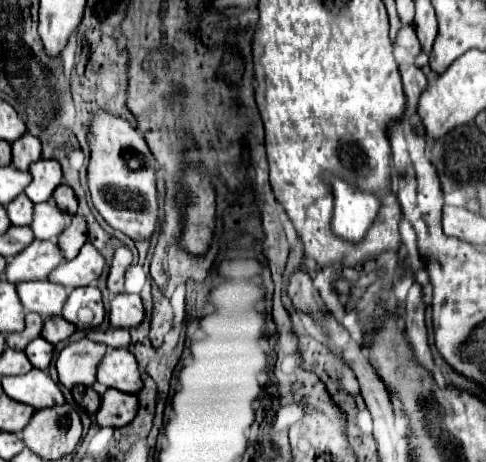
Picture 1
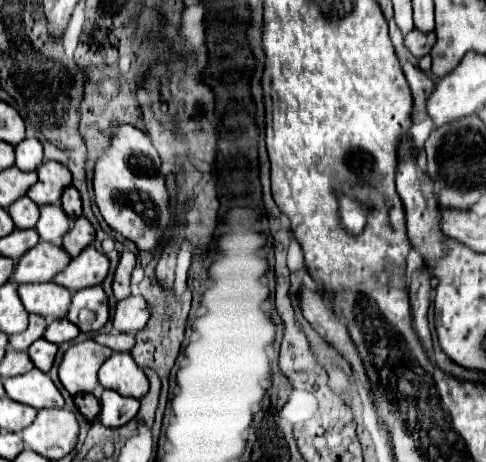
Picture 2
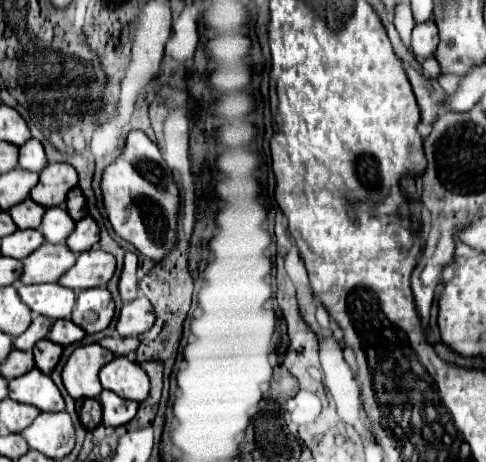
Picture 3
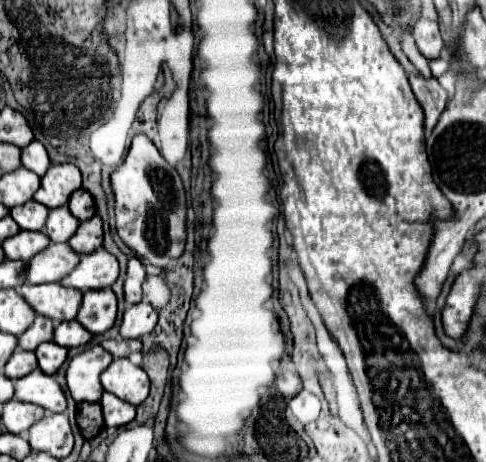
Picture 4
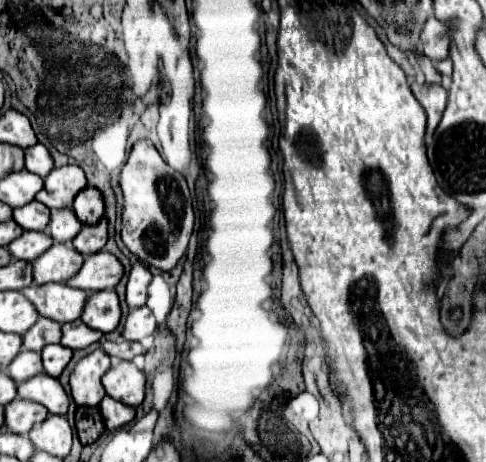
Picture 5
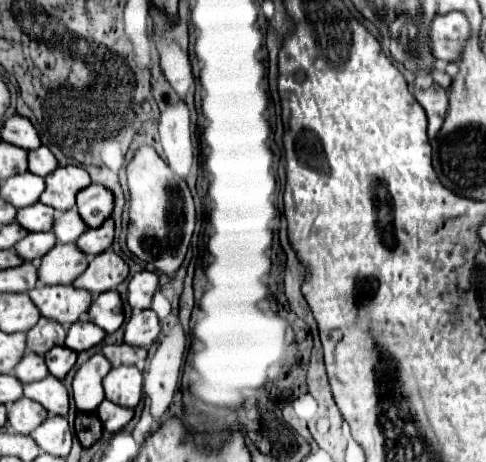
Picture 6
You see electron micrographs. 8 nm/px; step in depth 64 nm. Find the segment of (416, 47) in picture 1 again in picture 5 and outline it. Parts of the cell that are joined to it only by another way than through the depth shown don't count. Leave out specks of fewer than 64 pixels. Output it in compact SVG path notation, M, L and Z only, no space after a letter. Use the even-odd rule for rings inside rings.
M428 18L424 22L424 28L420 32L420 42L422 42L422 52L430 60L444 60L448 56L450 36L448 36L446 26L440 20Z

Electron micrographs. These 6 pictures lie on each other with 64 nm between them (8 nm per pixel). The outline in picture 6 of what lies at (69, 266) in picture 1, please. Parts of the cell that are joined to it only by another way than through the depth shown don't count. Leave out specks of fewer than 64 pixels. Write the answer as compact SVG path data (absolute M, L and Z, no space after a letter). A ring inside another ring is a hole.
M104 250L102 254L96 254L90 258L88 268L78 276L72 286L74 288L84 288L92 294L100 294L106 290L116 290L116 286L128 276L128 266L126 262L114 252L114 250Z

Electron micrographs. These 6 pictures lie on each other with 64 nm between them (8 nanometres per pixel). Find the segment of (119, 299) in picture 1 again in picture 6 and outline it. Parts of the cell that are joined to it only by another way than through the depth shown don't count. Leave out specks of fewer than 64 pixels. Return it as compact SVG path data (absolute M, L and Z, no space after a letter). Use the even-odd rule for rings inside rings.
M136 310L124 330L124 342L132 346L146 346L160 334L158 316L152 310Z

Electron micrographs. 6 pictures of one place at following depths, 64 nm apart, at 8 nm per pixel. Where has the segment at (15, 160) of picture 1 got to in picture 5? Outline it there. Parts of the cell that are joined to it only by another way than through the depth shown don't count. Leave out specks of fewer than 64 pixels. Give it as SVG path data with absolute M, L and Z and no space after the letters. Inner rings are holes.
M34 144L32 148L26 148L24 154L26 154L26 170L30 170L42 178L54 168L52 156L46 150L46 146L42 146L42 144Z

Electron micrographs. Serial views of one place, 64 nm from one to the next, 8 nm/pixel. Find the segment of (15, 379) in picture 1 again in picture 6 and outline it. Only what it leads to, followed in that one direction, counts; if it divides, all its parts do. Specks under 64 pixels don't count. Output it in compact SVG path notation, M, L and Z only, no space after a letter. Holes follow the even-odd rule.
M54 376L24 384L24 396L42 404L50 414L68 414L68 392L64 384Z

